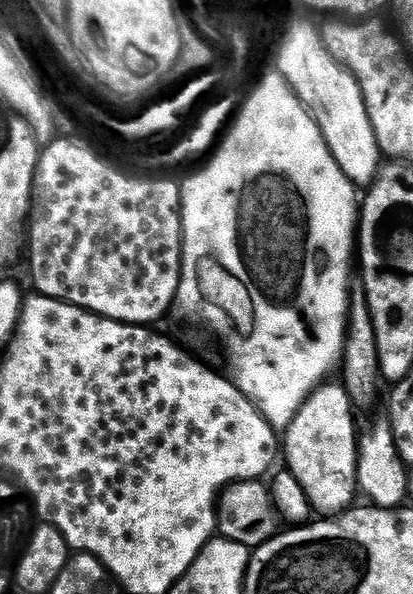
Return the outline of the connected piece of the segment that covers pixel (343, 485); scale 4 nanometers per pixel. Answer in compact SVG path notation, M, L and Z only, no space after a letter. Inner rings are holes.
M322 383L321 387L313 390L283 432L283 460L289 463L286 464L288 471L292 472L303 486L312 511L325 518L332 518L346 511L354 503L353 495L358 495L359 492L357 486L359 424L353 421L355 404L350 400L349 391L345 388L344 383L329 383Z

